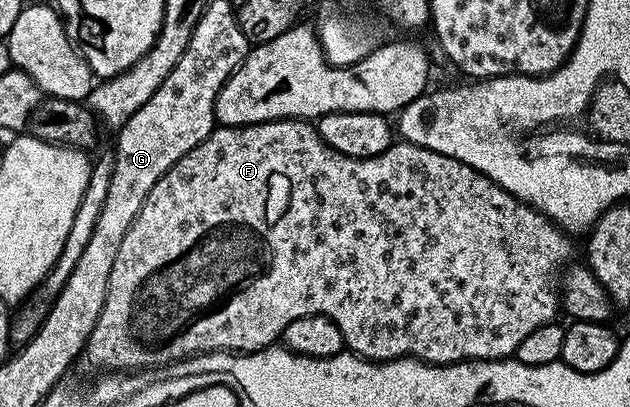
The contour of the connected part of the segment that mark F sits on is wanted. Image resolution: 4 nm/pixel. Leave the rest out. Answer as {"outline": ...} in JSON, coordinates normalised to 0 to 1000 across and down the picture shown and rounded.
{"outline":[[[424,295],[414,305],[386,305],[383,314],[365,314],[360,310],[344,310],[337,327],[317,351],[308,359],[270,415],[259,437],[232,477],[232,496],[225,496],[225,516],[213,536],[206,565],[200,565],[200,585],[194,585],[194,604],[187,604],[187,624],[181,634],[181,654],[175,663],[175,703],[168,703],[168,737],[162,752],[162,771],[149,801],[149,811],[140,823],[140,840],[133,850],[130,885],[146,904],[162,907],[167,916],[202,916],[205,909],[224,909],[240,904],[256,904],[260,897],[279,892],[284,885],[297,885],[302,875],[316,875],[325,865],[367,865],[370,870],[386,870],[390,865],[410,865],[416,855],[433,853],[449,828],[454,801],[467,791],[467,781],[479,781],[492,771],[511,771],[524,781],[543,811],[546,823],[546,850],[551,862],[578,877],[579,885],[595,885],[608,889],[613,885],[633,885],[637,880],[659,880],[673,885],[678,894],[733,894],[738,885],[798,885],[817,877],[822,848],[832,838],[846,811],[854,811],[854,801],[878,794],[884,784],[883,764],[887,769],[892,757],[892,727],[886,715],[886,690],[898,651],[910,636],[908,629],[910,582],[897,570],[887,550],[862,531],[859,521],[832,501],[805,472],[800,462],[792,462],[778,437],[771,437],[759,418],[714,388],[708,378],[695,378],[689,369],[676,369],[662,354],[646,349],[624,349],[606,378],[589,383],[587,388],[556,388],[537,369],[530,369],[524,356],[514,351],[500,302],[486,295]]]}

